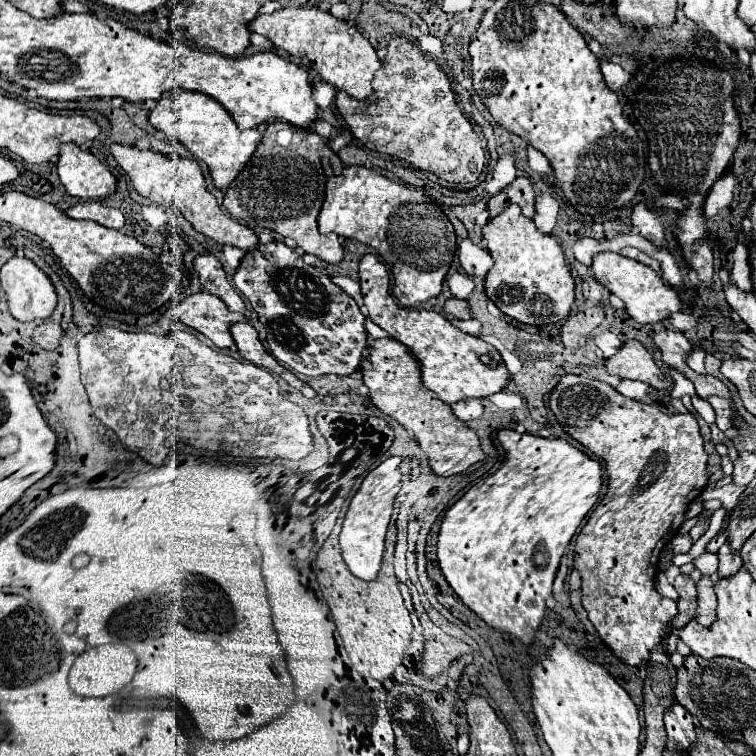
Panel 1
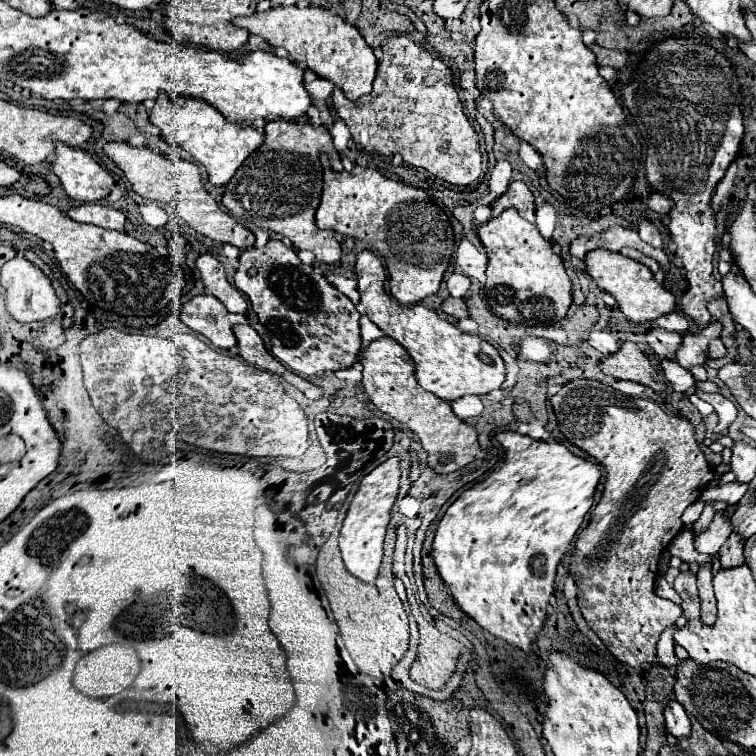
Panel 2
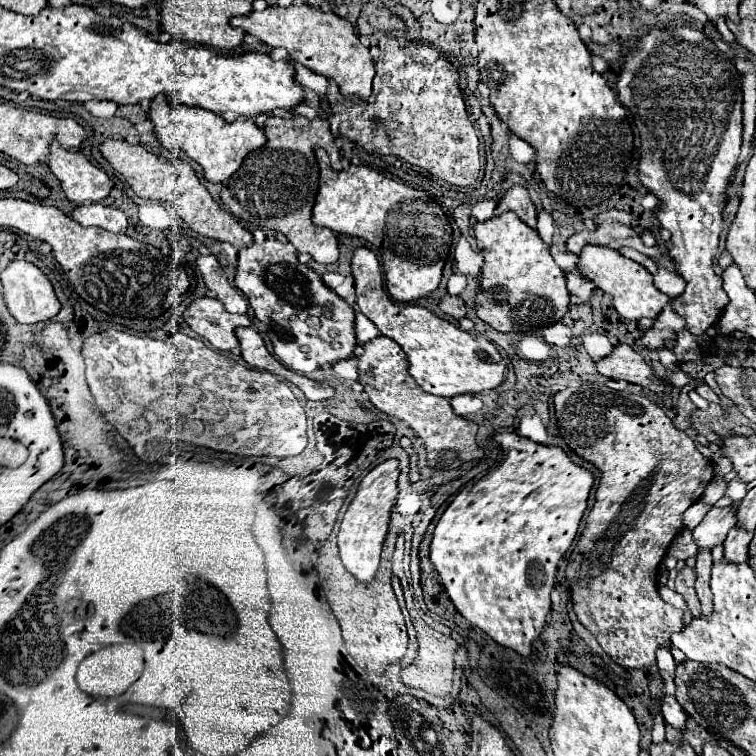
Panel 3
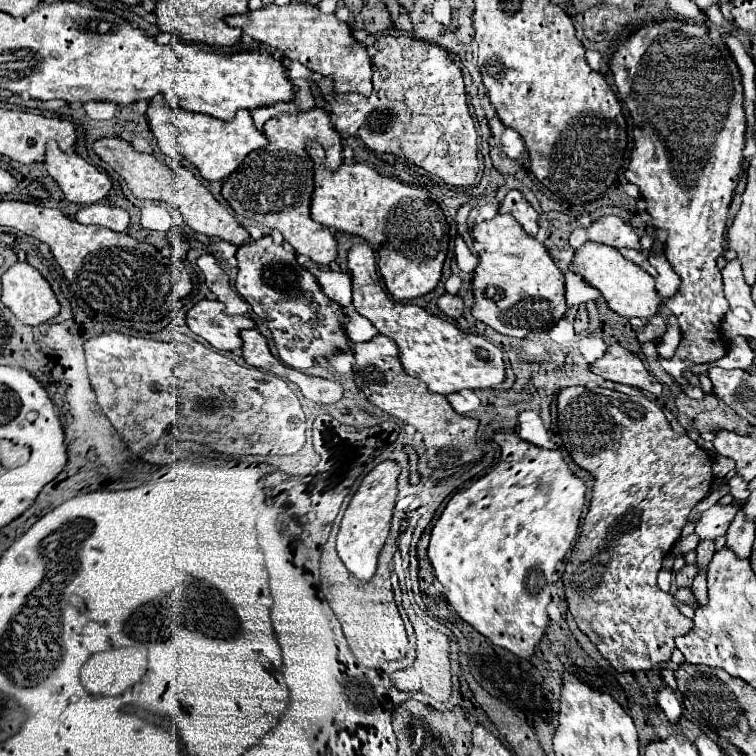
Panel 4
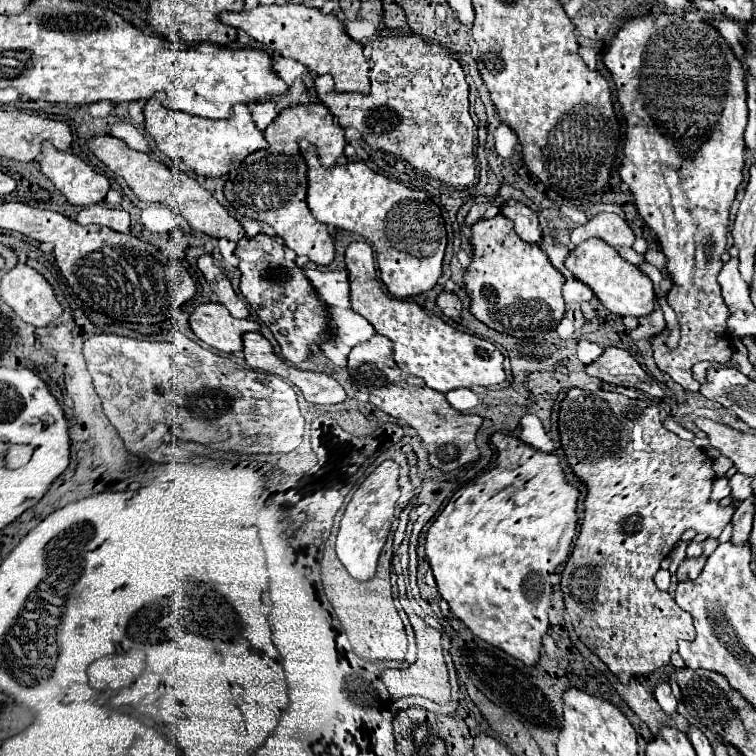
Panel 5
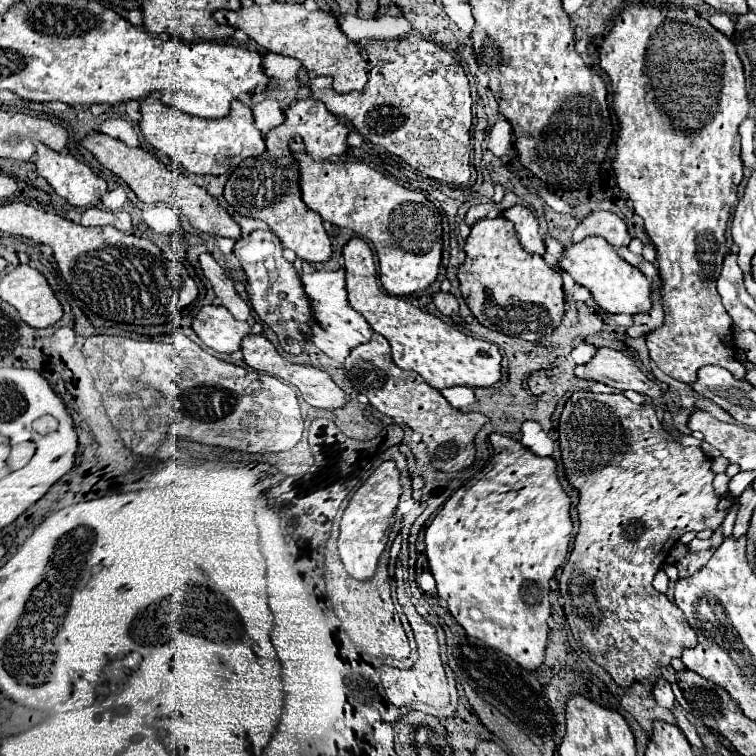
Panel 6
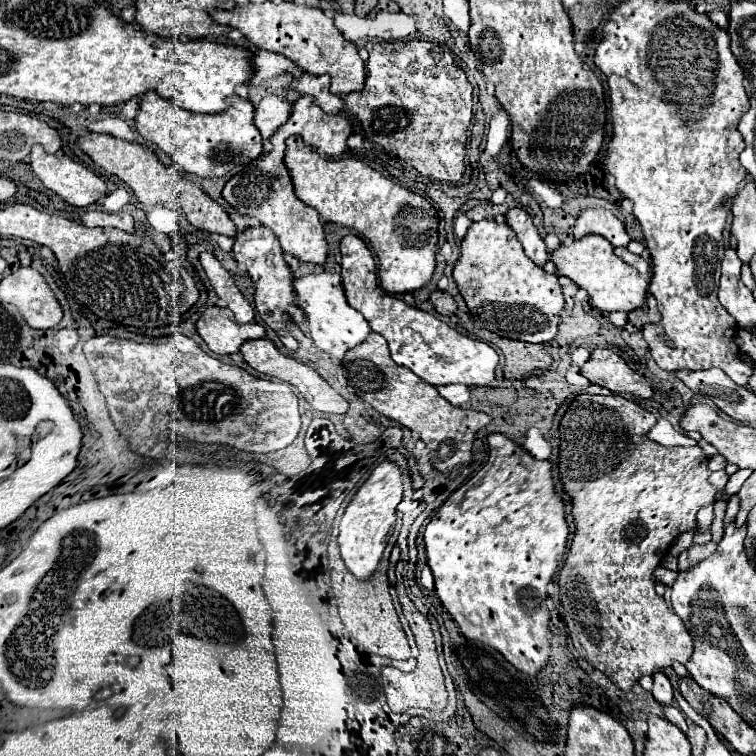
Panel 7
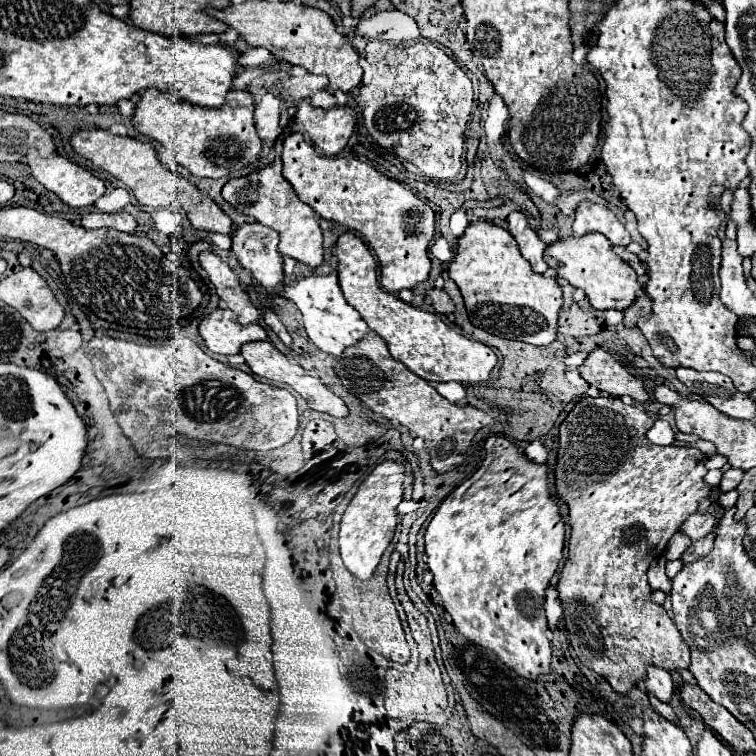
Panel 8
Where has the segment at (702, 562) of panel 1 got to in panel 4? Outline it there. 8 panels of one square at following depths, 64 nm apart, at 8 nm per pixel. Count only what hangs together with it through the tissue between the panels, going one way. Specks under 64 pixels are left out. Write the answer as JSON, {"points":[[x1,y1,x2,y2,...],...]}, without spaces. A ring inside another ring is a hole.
{"points":[[690,534,690,536,682,536,674,546,672,546,672,554,674,556,686,556,688,552,692,552,698,546,698,536]]}

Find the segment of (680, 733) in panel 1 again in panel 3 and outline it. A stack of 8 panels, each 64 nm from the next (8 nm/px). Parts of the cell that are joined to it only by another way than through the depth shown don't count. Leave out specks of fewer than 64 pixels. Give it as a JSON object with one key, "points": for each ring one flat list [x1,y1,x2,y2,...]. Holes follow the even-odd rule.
{"points":[[664,696,664,702,662,702,662,708,660,708,666,724,670,724,672,728,676,730,684,730,686,728,686,712,684,708,676,702,674,696]]}

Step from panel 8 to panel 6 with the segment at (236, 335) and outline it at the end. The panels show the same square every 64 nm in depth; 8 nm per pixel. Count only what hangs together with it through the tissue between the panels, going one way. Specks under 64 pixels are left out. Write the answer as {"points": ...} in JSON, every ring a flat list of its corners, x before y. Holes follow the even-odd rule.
{"points":[[210,304,194,316,192,330,208,348,232,354,240,350,246,334,260,334,262,326,258,322,238,322,224,306]]}

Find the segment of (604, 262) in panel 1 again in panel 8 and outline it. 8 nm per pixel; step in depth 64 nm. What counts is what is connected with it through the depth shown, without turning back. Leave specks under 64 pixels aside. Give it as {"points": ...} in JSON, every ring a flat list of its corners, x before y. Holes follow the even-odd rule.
{"points":[[590,232,582,238,572,236,566,240,558,240,556,244,548,246,544,254,546,264,552,266,560,278,568,280,576,288,582,288,596,310,626,310,634,304,638,294,644,292,644,284,640,284,632,266,628,266,612,252,610,240,606,240,602,234]]}

